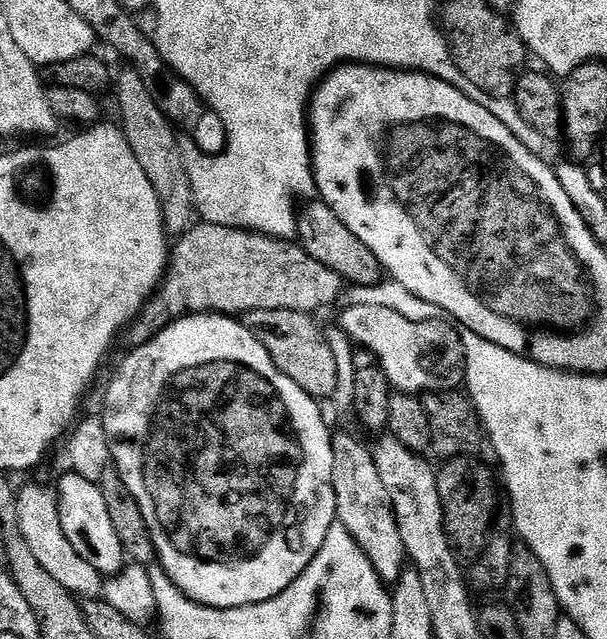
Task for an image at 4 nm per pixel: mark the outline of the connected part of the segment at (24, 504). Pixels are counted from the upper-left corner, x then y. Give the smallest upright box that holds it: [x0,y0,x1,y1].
[17,485,103,599]

